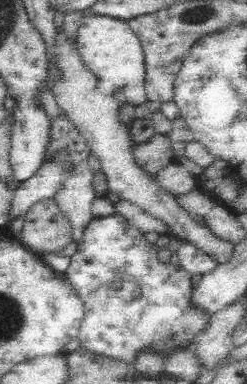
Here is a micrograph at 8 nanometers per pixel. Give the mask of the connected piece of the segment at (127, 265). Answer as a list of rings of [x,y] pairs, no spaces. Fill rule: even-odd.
[[[107,214],[106,216],[91,218],[87,222],[85,229],[77,241],[77,249],[75,249],[75,253],[70,257],[69,266],[62,275],[68,281],[68,284],[71,285],[72,291],[79,298],[79,302],[83,304],[83,319],[81,319],[79,329],[77,329],[77,335],[75,335],[75,338],[79,341],[79,348],[103,357],[108,357],[109,359],[123,361],[123,364],[129,366],[135,366],[138,363],[137,357],[139,355],[156,355],[165,360],[173,354],[191,350],[196,346],[198,340],[210,329],[212,317],[210,311],[206,307],[198,305],[193,299],[193,293],[195,293],[195,287],[193,286],[193,281],[191,281],[193,274],[183,268],[181,264],[173,265],[170,260],[161,260],[158,251],[159,249],[155,242],[151,243],[151,241],[145,240],[145,232],[137,229],[132,224],[128,224],[119,214]]]

